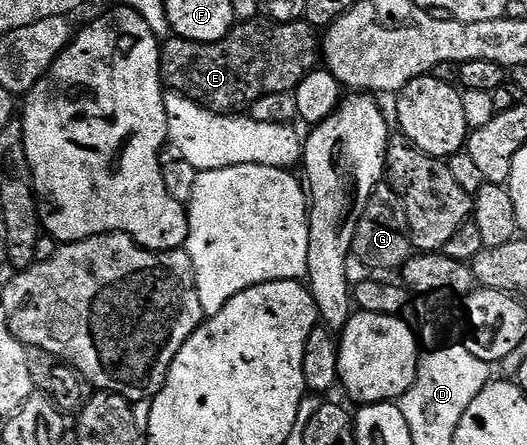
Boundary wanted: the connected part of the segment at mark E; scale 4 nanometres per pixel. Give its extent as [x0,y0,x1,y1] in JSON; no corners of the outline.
[160,17,322,115]

